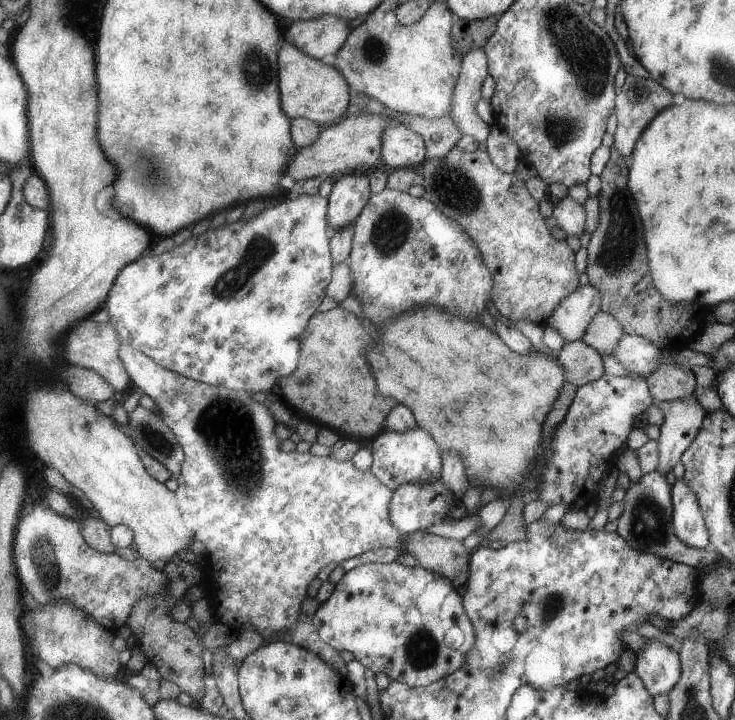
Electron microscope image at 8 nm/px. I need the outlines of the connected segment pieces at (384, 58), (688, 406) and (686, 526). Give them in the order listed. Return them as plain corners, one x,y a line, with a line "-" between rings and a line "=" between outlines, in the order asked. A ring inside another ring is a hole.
445,2
430,5
426,14
418,22
402,25
395,21
395,12
386,12
382,8
375,8
365,19
354,23
352,34
348,42
338,52
334,60
334,68
342,72
350,88
360,90
368,98
378,100
382,106
394,112
408,115
423,116
424,118
452,118
452,98
457,90
457,80
461,76
463,57
453,40
453,28
456,17
=
692,396
686,398
686,400
672,400
672,402
659,403
654,402
654,404
659,404
659,408
662,410
664,417
663,423
660,426
660,437
657,439
659,459
656,470
658,470
658,472
662,472
662,474
666,476
675,464
679,462
680,457
684,454
684,452
686,452
686,449
690,448
690,444
694,442
694,439
697,437
697,432
700,432
700,428
702,428
702,423
704,422
704,418
706,418
707,412
700,402
=
679,478
671,486
672,528
674,536
694,550
709,550
709,528
706,526
704,512
694,490
686,480

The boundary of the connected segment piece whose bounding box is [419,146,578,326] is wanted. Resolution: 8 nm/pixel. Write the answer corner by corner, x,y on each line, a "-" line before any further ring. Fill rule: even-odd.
454,146
450,152
444,158
440,160
430,160
419,167
419,171
422,173
422,186
424,186
425,193
423,197
426,200
434,200
434,204
437,205
442,212
446,212
446,216
450,216
450,220
454,220
456,224
461,224
461,227
466,232
470,232
470,236
474,236
474,240
478,240
478,248
482,248
482,256
486,256
486,264
490,264
490,272
494,272
494,306
501,316
504,318
510,318
511,320
532,320
540,326
546,326
552,318
554,312
557,310
558,304
562,302
569,294
576,291
578,288
578,274
574,270
574,252
566,246
565,240
554,240
542,214
538,212
538,202
532,198
528,188
524,186
524,182
516,176
515,172
506,172
500,170
490,154
484,150
476,150
476,152
462,152
462,148
456,148

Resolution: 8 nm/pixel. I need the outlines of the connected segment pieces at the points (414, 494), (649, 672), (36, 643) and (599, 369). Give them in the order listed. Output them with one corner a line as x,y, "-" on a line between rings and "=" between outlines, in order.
438,478
430,484
426,484
426,480
414,480
414,482
402,484
401,487
393,490
390,507
391,519
402,534
425,531
431,525
452,521
450,516
454,516
456,502
458,502
456,492
452,488
448,488
442,478
=
647,639
646,645
636,654
635,672
644,682
648,692
652,693
654,697
657,695
668,695
677,687
682,673
678,652
669,648
666,644
658,642
658,640
=
54,600
52,604
26,610
22,614
22,628
25,628
31,650
54,670
62,664
76,664
102,677
116,677
120,670
118,652
112,648
112,636
108,634
108,628
98,624
84,609
70,604
70,600
=
581,339
565,342
557,358
566,370
566,381
577,387
598,380
605,373
603,356

